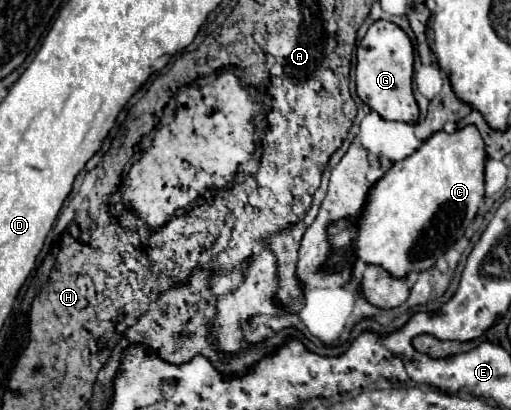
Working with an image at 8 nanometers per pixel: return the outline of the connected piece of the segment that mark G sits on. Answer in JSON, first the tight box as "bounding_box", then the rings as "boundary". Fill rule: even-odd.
{"bounding_box":[355,20,419,124],"boundary":[[[387,20],[373,22],[357,46],[355,66],[357,96],[383,120],[415,124],[419,118],[419,106],[413,98],[411,78],[413,78],[413,44],[409,36],[393,22]]]}

